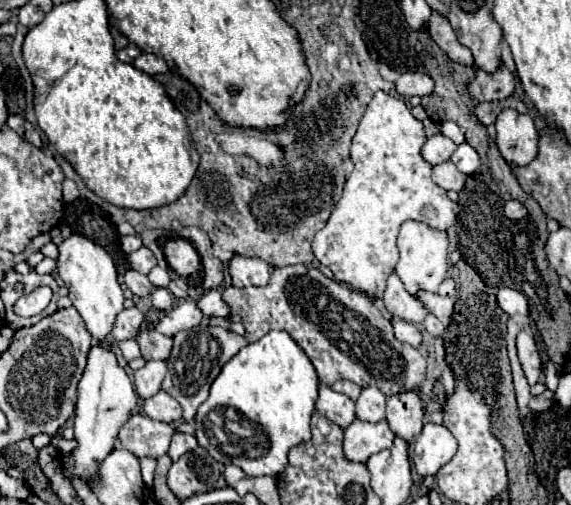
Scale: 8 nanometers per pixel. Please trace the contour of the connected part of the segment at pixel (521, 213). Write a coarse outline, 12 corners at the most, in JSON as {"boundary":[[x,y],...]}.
{"boundary":[[519,201],[505,203],[505,215],[513,221],[527,217]]}

